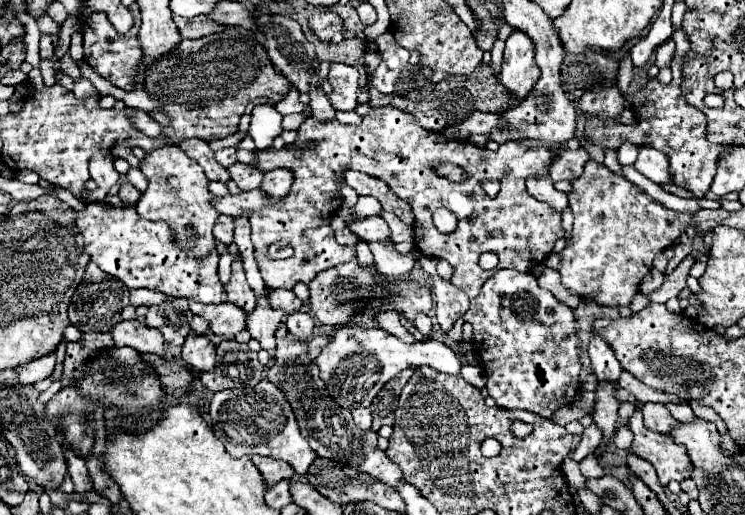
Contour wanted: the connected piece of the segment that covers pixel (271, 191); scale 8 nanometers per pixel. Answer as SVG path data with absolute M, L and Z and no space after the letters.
M278 168L278 170L270 170L264 174L262 186L260 190L264 194L268 194L270 198L282 198L290 192L292 186L292 174L286 168Z

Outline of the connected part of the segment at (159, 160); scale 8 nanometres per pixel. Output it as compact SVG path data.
M170 144L148 152L140 162L140 170L148 180L148 188L136 204L138 214L148 220L164 220L176 232L176 242L188 254L204 256L212 252L216 248L212 228L218 212L210 204L212 194L206 190L208 178L202 166L196 160L188 158L186 152L182 152L178 146Z

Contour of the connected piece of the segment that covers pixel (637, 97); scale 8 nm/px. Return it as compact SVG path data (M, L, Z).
M679 30L672 33L671 38L676 44L676 50L671 62L671 71L674 80L666 86L662 86L658 80L648 80L636 94L634 94L634 114L638 118L638 124L630 130L630 142L634 146L652 146L660 152L664 152L670 160L670 174L672 182L688 192L692 192L696 198L702 198L714 180L716 174L716 162L720 152L724 150L720 144L712 144L704 140L704 128L706 128L706 116L694 108L688 106L682 98L680 84L682 84L681 63L690 50L690 42L684 31Z

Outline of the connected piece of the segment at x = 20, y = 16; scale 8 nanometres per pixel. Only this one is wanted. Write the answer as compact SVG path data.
M19 12L16 14L16 17L24 25L26 30L24 37L26 46L25 61L30 63L33 67L39 67L41 61L39 50L41 35L36 20L26 12Z

